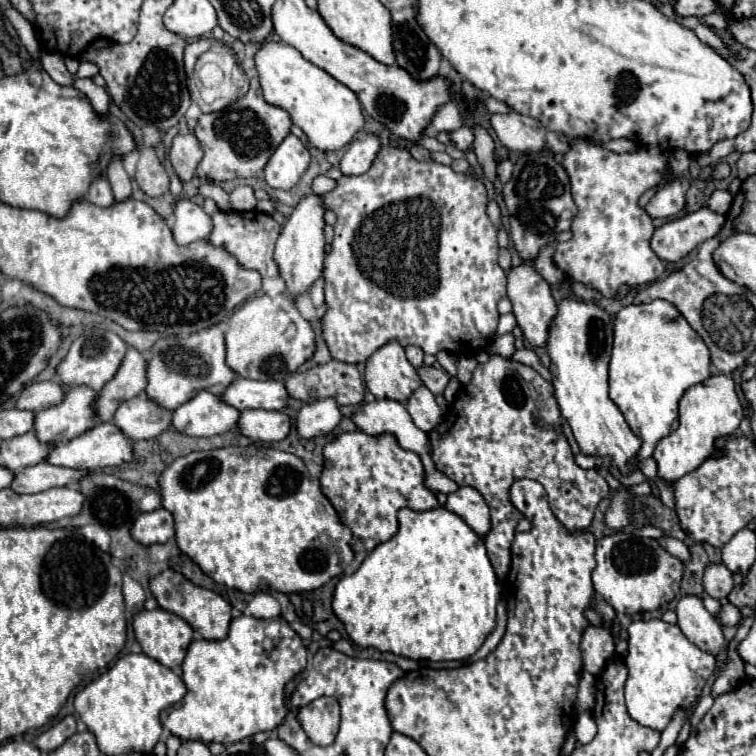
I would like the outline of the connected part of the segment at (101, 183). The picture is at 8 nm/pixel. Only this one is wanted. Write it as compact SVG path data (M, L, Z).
M100 175L100 177L96 177L96 179L92 181L86 199L88 199L90 203L98 205L98 207L112 207L112 205L116 203L114 197L112 197L112 187L108 185L108 181L106 181L104 175Z

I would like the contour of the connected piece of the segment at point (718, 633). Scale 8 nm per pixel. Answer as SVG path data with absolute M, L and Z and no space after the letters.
M684 595L676 603L678 627L700 649L708 649L718 655L724 647L724 635L716 619L704 609L702 599L696 595Z

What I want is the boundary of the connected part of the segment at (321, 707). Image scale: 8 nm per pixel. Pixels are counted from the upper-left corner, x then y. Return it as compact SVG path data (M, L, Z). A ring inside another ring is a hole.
M320 697L298 711L298 721L312 743L332 745L340 727L340 705L333 697Z

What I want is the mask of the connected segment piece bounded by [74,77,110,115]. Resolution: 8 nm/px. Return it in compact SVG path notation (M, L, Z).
M76 77L74 79L74 87L78 89L78 91L82 91L88 99L90 99L90 103L92 103L92 107L98 111L98 113L108 113L108 93L106 93L106 89L104 87L98 87L92 79L80 79L80 77Z

